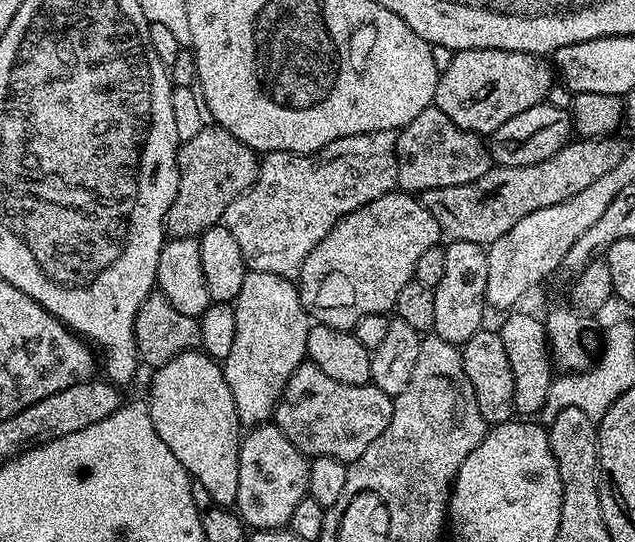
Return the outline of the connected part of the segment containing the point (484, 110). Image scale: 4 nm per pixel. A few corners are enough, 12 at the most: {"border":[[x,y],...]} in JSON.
{"border":[[453,52],[433,104],[463,130],[491,134],[542,103],[545,56]]}

